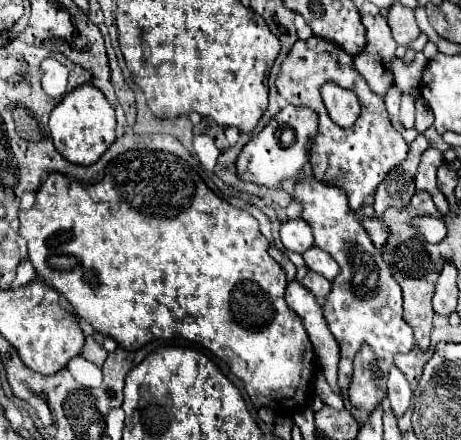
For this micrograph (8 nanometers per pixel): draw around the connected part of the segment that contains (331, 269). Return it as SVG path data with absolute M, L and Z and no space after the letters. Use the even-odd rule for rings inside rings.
M317 246L309 248L307 252L303 252L303 258L305 258L305 264L307 264L309 270L319 272L319 274L325 276L329 282L333 282L333 278L339 274L339 264L337 264L327 252L323 252L323 250L317 248Z

